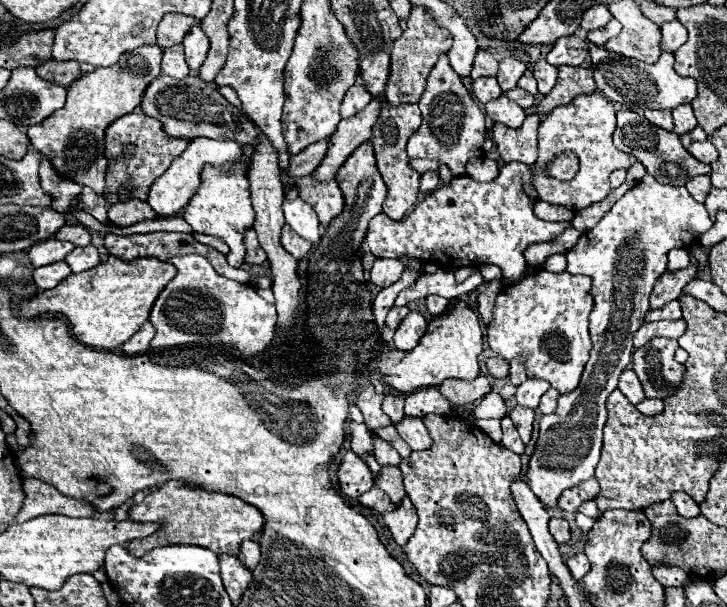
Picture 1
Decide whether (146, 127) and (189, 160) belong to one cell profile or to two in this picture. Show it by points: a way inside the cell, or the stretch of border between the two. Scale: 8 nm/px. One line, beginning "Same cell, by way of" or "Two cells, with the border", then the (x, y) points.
Two cells, with the border (147, 201), (151, 186), (155, 183), (155, 180), (162, 176), (167, 171), (167, 168), (188, 148), (191, 139)

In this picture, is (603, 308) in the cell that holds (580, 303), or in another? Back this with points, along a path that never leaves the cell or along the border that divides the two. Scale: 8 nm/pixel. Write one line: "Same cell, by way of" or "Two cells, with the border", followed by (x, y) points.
Two cells, with the border (579, 385), (584, 365), (587, 365), (592, 348), (591, 337), (588, 335), (589, 316), (592, 310), (591, 281), (586, 276), (572, 275), (566, 271)

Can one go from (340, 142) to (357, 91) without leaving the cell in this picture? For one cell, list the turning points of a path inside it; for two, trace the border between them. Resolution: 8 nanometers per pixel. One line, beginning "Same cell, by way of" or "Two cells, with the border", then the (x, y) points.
Two cells, with the border (342, 119), (354, 116), (359, 110), (370, 104), (374, 97)

